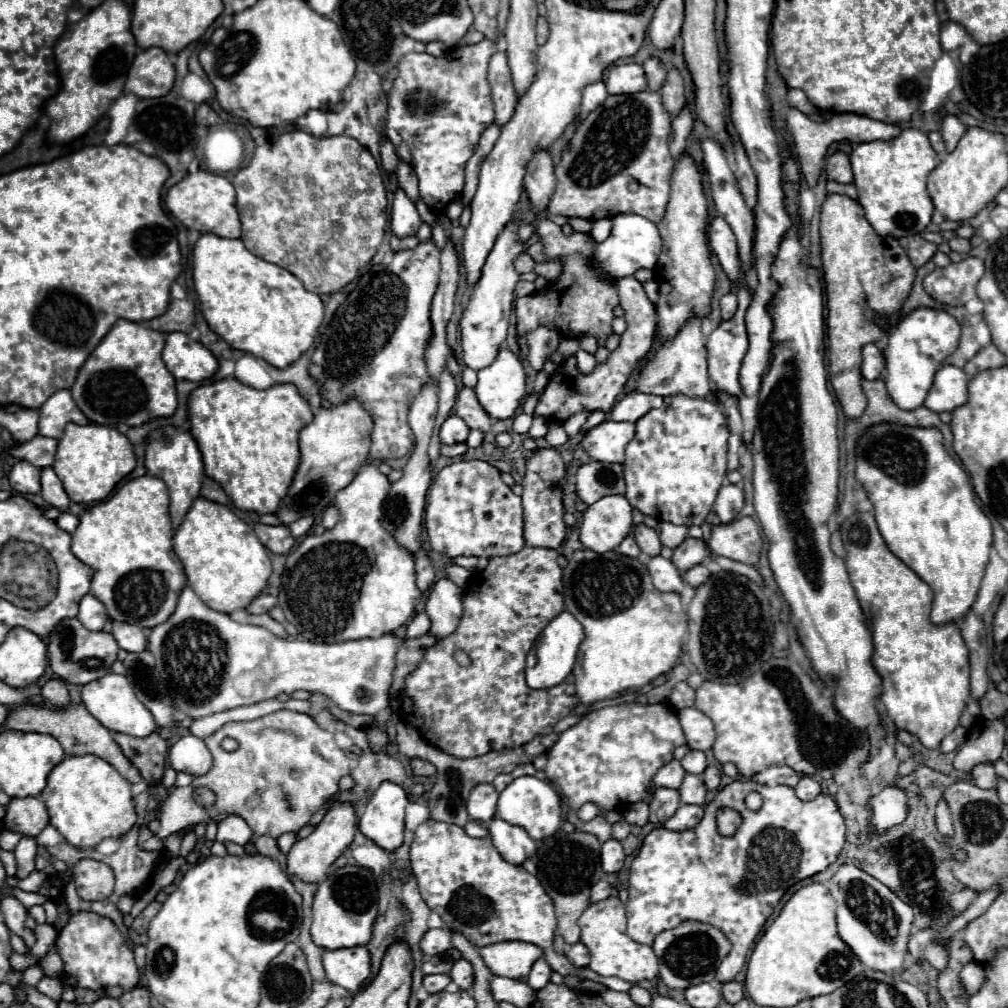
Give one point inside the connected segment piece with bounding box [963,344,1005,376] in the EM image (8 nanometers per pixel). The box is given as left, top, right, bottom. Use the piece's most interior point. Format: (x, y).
(989, 357)

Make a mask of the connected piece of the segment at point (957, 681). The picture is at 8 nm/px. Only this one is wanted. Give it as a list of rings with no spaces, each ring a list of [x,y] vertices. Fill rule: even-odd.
[[[871,512],[851,514],[841,524],[841,536],[847,550],[845,564],[851,584],[865,616],[873,622],[873,666],[883,678],[881,702],[885,704],[887,714],[895,722],[897,730],[907,730],[909,734],[917,736],[925,748],[939,748],[941,740],[959,726],[959,718],[969,698],[969,650],[963,642],[961,630],[955,622],[937,626],[929,620],[933,602],[931,588],[895,554],[891,554],[891,550],[887,550],[887,544],[883,542]]]

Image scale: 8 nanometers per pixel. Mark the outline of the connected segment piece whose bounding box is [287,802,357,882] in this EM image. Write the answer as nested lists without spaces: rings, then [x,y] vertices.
[[[335,802],[323,816],[323,820],[315,826],[315,830],[293,844],[287,854],[287,874],[303,880],[303,882],[321,882],[327,876],[329,866],[349,848],[355,836],[357,826],[357,808],[353,802]]]

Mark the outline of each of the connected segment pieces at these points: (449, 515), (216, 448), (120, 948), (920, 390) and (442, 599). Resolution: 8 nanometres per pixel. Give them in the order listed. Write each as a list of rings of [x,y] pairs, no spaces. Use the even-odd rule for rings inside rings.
[[[459,460],[439,470],[427,492],[425,528],[429,546],[449,558],[507,556],[525,546],[521,498],[501,480],[501,472],[483,460]]]
[[[223,378],[203,384],[191,394],[189,416],[191,434],[203,454],[205,474],[221,484],[231,504],[243,512],[275,514],[299,466],[299,432],[313,418],[309,402],[297,392],[297,388],[293,384],[275,384],[267,390],[255,390],[235,378]]]
[[[73,914],[59,932],[57,950],[65,962],[65,974],[73,974],[81,988],[103,990],[105,986],[123,986],[125,990],[131,990],[139,982],[133,952],[127,948],[117,926],[109,918],[99,918],[99,914]]]
[[[915,308],[909,314],[895,318],[875,316],[875,324],[885,328],[887,336],[883,356],[885,356],[885,386],[891,400],[903,410],[915,410],[923,406],[937,368],[959,346],[961,324],[955,320],[955,316],[937,308]]]
[[[441,578],[431,586],[427,606],[431,618],[431,634],[443,638],[455,630],[463,614],[463,590],[449,578]]]

